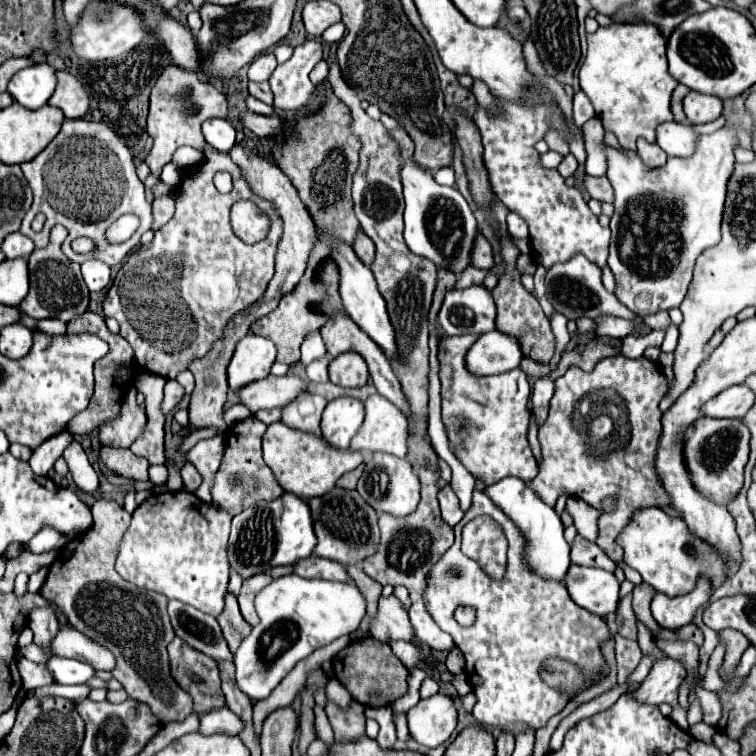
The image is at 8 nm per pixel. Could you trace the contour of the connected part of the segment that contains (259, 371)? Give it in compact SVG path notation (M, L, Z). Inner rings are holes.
M253 333L243 337L237 343L235 355L227 369L231 391L237 391L247 383L267 377L271 371L271 365L275 363L275 357L277 357L277 349L273 341L265 337L257 337Z

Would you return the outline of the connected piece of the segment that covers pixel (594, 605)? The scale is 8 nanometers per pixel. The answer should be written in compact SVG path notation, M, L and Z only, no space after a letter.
M571 565L565 575L565 587L571 599L595 615L615 613L619 599L619 581L603 569Z

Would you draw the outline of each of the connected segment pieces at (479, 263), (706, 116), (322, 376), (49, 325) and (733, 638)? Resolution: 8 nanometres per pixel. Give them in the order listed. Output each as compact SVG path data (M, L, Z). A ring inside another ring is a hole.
M485 237L475 239L475 247L471 249L471 265L483 271L489 271L493 267L493 249Z
M691 91L685 101L685 115L691 121L691 125L701 125L701 123L711 123L719 119L723 111L723 103L715 95L703 95L697 91Z
M327 355L321 357L321 359L311 361L311 363L305 367L309 381L313 381L313 383L327 383L327 381L329 381L327 365L329 365L329 357L327 357Z
M43 319L43 321L37 321L37 329L47 335L63 335L65 323L59 319Z
M725 629L719 633L721 635L721 643L727 645L727 653L725 653L725 661L723 665L719 667L719 675L725 677L725 675L731 675L735 671L735 667L739 665L741 661L741 655L743 651L751 645L749 639L745 639L745 635L741 631L735 631L735 629Z

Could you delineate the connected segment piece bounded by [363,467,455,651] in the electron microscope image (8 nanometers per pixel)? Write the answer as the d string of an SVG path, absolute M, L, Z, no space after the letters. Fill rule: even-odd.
M415 467L415 471L417 471L419 481L421 481L421 501L419 501L417 509L407 517L391 517L387 513L383 513L379 517L381 543L379 543L377 553L363 561L363 571L369 573L369 577L375 579L381 585L393 585L393 587L403 585L403 587L407 587L409 595L411 595L411 601L413 601L413 605L409 609L409 617L411 617L411 625L413 625L413 631L415 631L415 639L429 645L431 649L449 651L455 643L453 643L451 635L439 631L439 625L427 613L427 609L423 605L423 591L427 587L425 575L429 573L431 565L453 543L453 529L441 519L441 513L439 513L439 503L437 503L439 469L431 471L427 467Z

